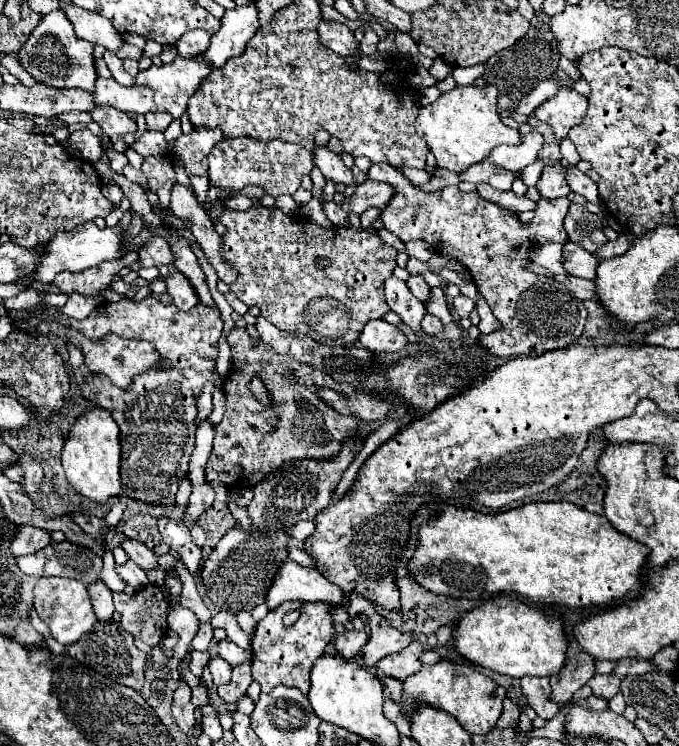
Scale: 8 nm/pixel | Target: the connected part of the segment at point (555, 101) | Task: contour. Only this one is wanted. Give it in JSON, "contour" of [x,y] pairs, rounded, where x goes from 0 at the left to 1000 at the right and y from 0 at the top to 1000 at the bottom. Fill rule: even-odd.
{"contour":[[[825,119],[816,130],[804,133],[798,141],[786,146],[786,157],[798,165],[807,165],[816,176],[819,189],[828,189],[837,176],[860,160],[866,143],[866,133],[851,122]]]}

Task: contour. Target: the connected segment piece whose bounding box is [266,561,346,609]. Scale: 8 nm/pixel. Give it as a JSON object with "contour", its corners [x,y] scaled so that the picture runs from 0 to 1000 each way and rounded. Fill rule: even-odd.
{"contour":[[[418,752],[412,765],[404,771],[404,782],[395,790],[392,811],[395,816],[404,816],[406,811],[415,811],[418,806],[439,803],[439,806],[483,806],[492,811],[510,808],[507,795],[501,787],[489,784],[477,771],[471,771],[465,763],[445,760],[433,752]]]}

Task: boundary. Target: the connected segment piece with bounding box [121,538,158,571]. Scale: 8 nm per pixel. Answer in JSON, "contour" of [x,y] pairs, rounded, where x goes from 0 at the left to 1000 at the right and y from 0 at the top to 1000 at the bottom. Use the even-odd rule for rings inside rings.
{"contour":[[[186,721],[180,725],[178,733],[189,743],[189,747],[209,763],[216,765],[230,760],[233,747],[206,725]]]}

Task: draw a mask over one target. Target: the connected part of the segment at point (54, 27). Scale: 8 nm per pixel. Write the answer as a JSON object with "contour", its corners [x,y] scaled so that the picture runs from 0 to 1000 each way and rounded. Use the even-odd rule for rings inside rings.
{"contour":[[[77,15],[62,23],[59,34],[47,42],[44,52],[38,52],[35,63],[27,68],[27,82],[56,111],[71,114],[71,109],[88,109],[85,114],[91,117],[118,117],[121,122],[135,122],[144,106],[135,66],[135,58],[112,50],[106,31],[97,25],[91,15]]]}

